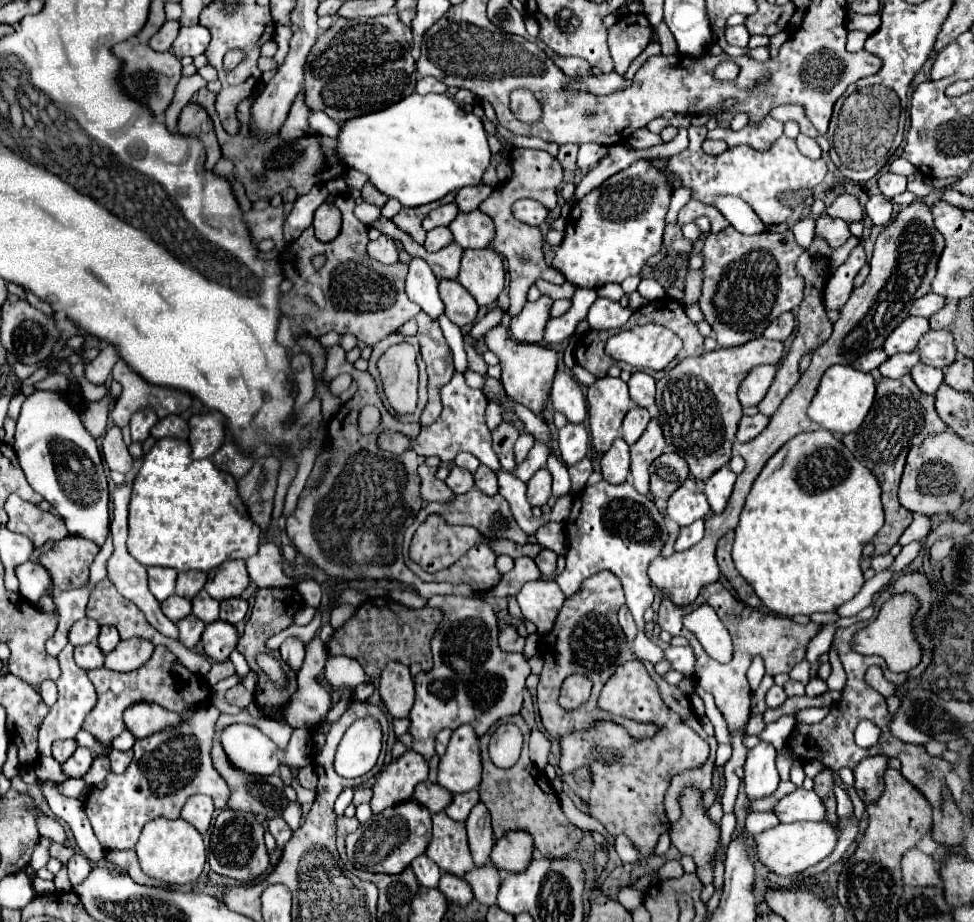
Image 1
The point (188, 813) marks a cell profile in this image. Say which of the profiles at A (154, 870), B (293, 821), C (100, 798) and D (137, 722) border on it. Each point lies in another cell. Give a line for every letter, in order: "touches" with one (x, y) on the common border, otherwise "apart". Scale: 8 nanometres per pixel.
A: touches (192, 824)
B: apart
C: touches (197, 794)
D: apart

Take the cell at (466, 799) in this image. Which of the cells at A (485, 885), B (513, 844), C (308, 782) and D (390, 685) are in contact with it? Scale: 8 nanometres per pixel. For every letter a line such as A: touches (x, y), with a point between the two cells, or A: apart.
A: apart
B: apart
C: apart
D: apart

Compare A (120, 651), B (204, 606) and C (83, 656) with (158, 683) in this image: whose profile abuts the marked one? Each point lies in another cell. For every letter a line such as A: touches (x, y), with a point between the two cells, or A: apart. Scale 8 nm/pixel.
A: touches (132, 669)
B: apart
C: touches (96, 667)

